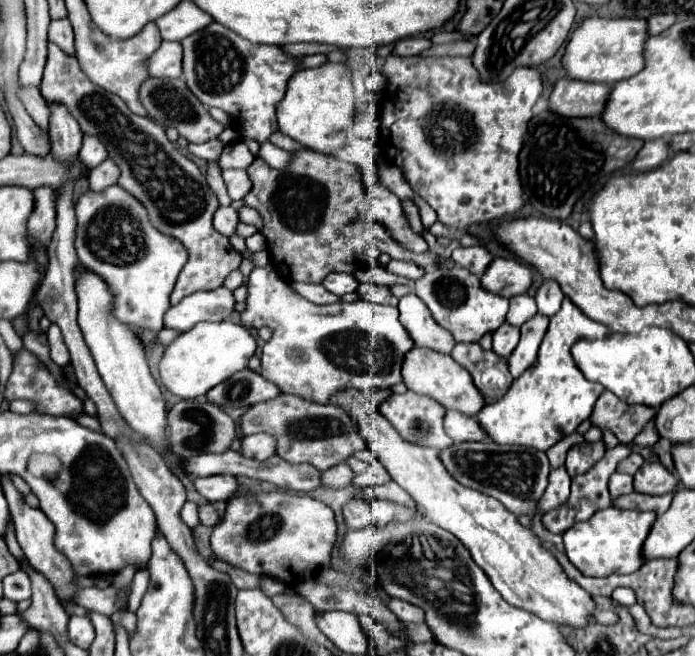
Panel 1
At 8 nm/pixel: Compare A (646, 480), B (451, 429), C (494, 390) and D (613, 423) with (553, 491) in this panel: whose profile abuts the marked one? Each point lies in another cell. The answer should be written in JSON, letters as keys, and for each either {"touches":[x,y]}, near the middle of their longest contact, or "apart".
{"A":"apart","B":"apart","C":"apart","D":"apart"}

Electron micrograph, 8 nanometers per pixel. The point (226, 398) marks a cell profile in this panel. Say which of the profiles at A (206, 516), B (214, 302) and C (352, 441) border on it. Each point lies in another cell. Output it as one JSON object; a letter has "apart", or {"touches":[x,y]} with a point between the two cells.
{"A":"apart","B":"apart","C":{"touches":[265,400]}}

